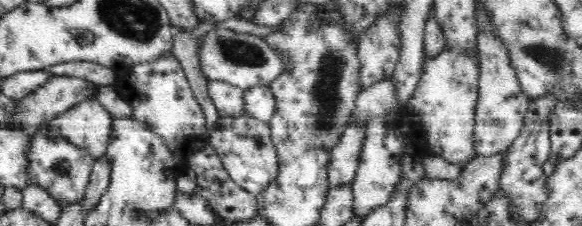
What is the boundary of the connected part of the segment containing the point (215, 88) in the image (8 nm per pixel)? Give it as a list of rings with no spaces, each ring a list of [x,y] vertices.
[[[226,82],[208,83],[208,95],[221,117],[245,114],[244,95],[246,91]]]

